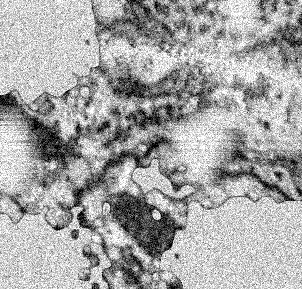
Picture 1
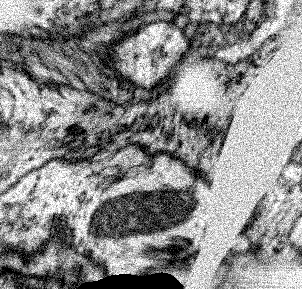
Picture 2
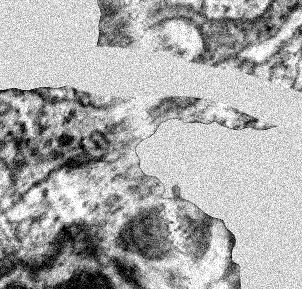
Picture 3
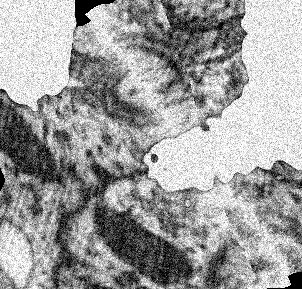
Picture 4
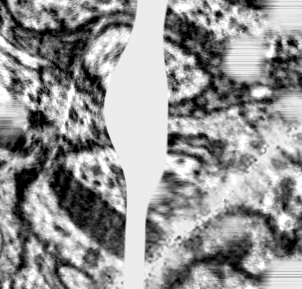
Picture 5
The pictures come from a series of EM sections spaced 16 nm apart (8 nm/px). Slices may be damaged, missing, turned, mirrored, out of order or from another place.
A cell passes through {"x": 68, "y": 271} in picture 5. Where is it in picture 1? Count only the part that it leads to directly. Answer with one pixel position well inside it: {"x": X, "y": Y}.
{"x": 126, "y": 288}

